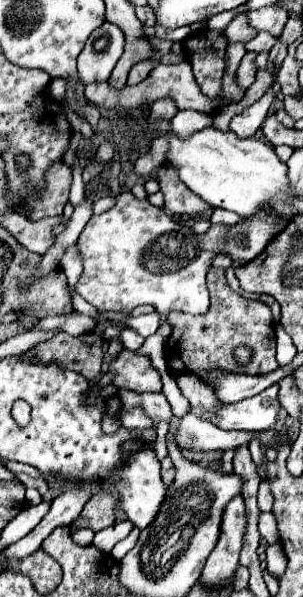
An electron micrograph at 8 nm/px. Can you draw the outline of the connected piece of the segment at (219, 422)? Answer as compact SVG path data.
M274 384L264 392L240 400L236 404L220 404L216 416L212 416L212 412L200 412L200 408L192 408L192 406L188 412L212 420L212 424L224 430L260 432L260 430L274 428L274 424L278 422L278 408L280 408L278 384Z

